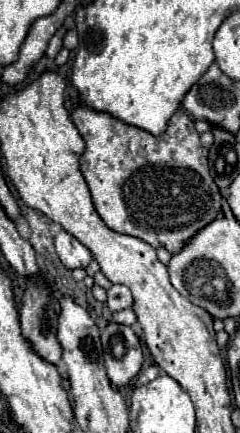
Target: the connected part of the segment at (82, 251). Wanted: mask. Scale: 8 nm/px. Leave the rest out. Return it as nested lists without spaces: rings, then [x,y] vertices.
[[[60,231],[54,237],[56,243],[56,253],[60,257],[60,261],[64,263],[64,267],[68,269],[84,269],[88,267],[88,263],[94,259],[92,251],[88,247],[84,247],[76,237],[72,237],[70,233]]]

